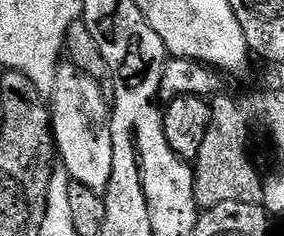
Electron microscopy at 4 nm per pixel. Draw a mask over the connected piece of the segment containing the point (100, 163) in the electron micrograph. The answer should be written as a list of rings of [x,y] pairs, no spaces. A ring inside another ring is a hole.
[[[62,64],[50,95],[50,109],[52,134],[56,137],[62,169],[73,182],[104,192],[110,184],[110,172],[114,170],[114,140],[110,102],[105,91],[103,94],[100,90],[103,90],[101,83],[86,76],[77,66]]]

